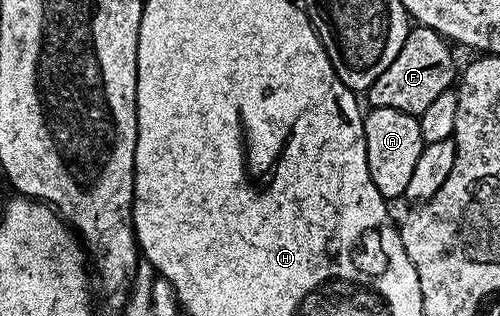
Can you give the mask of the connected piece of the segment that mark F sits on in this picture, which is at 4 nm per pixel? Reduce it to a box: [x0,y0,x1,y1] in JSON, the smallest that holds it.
[368,26,459,117]

